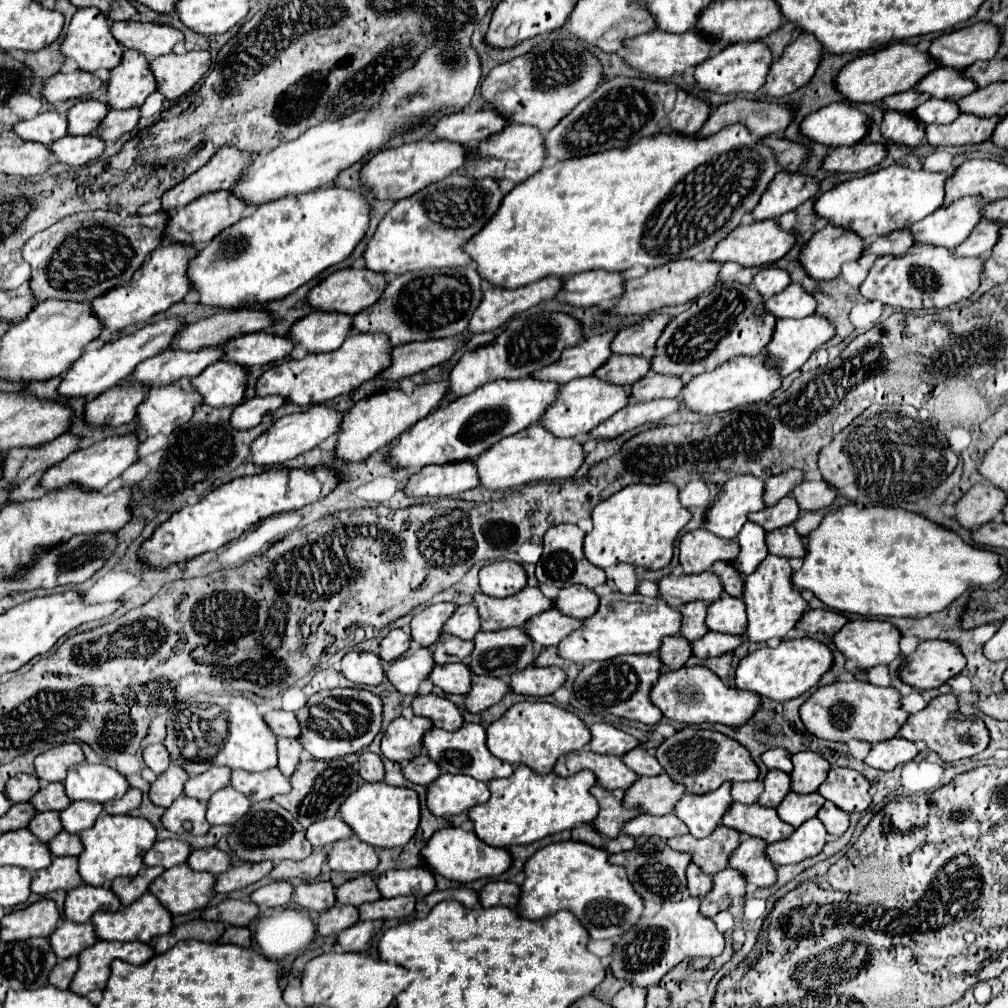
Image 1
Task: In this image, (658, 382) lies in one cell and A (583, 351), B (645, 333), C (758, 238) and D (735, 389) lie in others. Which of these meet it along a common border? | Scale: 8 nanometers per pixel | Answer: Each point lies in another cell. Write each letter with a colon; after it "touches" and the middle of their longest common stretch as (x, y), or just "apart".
A: apart
B: apart
C: apart
D: touches (682, 388)

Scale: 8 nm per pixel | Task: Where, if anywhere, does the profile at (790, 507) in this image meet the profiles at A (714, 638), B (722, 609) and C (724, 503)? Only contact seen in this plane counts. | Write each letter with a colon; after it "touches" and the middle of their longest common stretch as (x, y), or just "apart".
A: apart
B: apart
C: touches (754, 512)

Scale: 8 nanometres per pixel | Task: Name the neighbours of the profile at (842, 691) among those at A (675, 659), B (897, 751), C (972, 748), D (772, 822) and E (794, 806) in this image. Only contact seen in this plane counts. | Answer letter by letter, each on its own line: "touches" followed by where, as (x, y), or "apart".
A: apart
B: touches (885, 739)
C: touches (902, 725)
D: apart
E: apart

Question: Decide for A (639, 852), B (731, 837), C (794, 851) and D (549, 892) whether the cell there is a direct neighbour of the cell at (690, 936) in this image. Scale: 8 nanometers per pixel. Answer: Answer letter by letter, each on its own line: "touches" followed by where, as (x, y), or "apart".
A: touches (675, 901)
B: apart
C: apart
D: touches (629, 929)

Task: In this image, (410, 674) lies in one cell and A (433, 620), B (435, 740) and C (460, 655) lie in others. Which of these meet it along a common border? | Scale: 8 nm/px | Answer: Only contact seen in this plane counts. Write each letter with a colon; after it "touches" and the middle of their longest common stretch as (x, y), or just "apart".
A: touches (423, 646)
B: apart
C: touches (433, 656)

